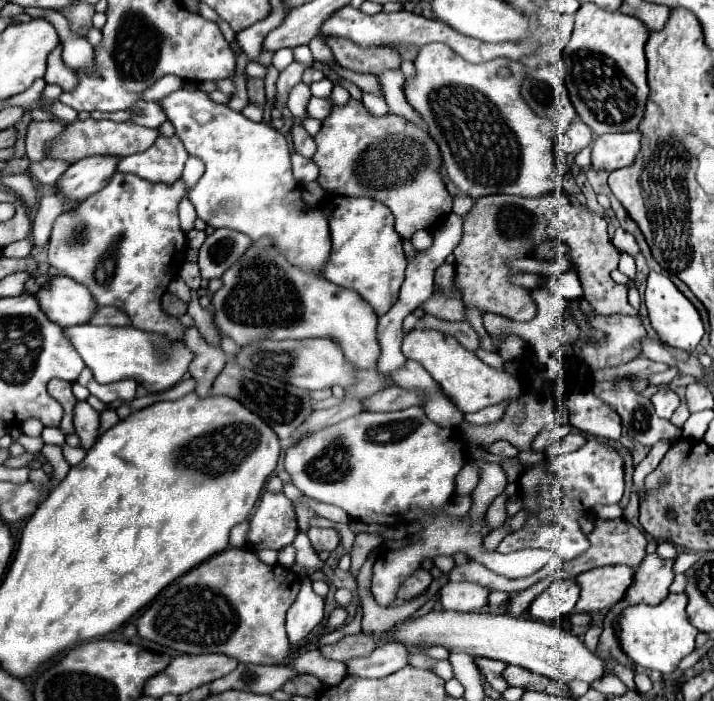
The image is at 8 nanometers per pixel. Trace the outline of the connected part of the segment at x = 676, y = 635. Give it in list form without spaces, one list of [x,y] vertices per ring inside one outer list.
[[[669,593],[669,597],[663,599],[659,605],[639,603],[639,605],[625,607],[613,619],[613,627],[621,651],[629,655],[629,659],[639,667],[655,669],[663,675],[673,673],[679,667],[681,659],[695,649],[697,629],[689,623],[685,607],[687,607],[685,593]]]

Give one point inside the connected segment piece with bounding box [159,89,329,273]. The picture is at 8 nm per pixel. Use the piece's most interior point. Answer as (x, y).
(248, 186)

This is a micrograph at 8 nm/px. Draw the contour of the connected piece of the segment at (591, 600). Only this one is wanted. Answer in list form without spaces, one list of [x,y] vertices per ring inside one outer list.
[[[627,565],[597,567],[585,571],[577,577],[577,583],[581,585],[581,597],[575,609],[579,613],[611,609],[625,597],[633,581],[635,581],[635,567]]]

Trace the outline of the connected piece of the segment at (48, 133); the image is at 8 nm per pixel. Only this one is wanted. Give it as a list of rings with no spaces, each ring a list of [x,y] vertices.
[[[31,121],[27,127],[27,157],[29,161],[41,161],[45,159],[45,143],[49,143],[49,139],[57,137],[65,127],[61,123],[53,123],[53,121]]]

